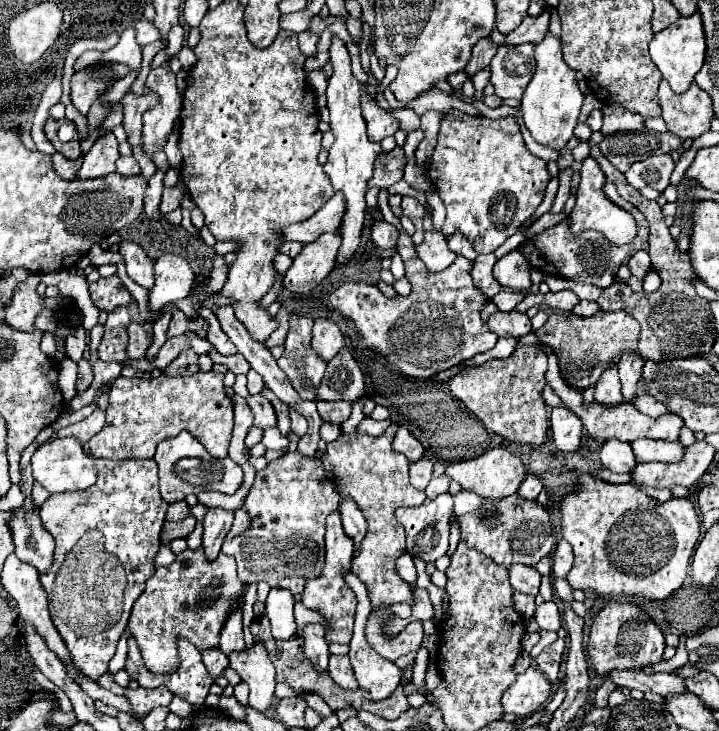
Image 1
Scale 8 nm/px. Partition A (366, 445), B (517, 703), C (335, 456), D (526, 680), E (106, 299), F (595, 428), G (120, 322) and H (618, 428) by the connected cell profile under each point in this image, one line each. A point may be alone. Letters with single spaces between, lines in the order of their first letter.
A C
B D
E
F H
G

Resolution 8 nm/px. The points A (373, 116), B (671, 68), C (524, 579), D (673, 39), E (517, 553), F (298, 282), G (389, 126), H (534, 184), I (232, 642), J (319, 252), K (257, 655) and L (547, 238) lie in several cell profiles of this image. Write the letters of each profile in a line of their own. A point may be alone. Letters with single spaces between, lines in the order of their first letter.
A G
B D
C
E
F J
H
I
K
L

